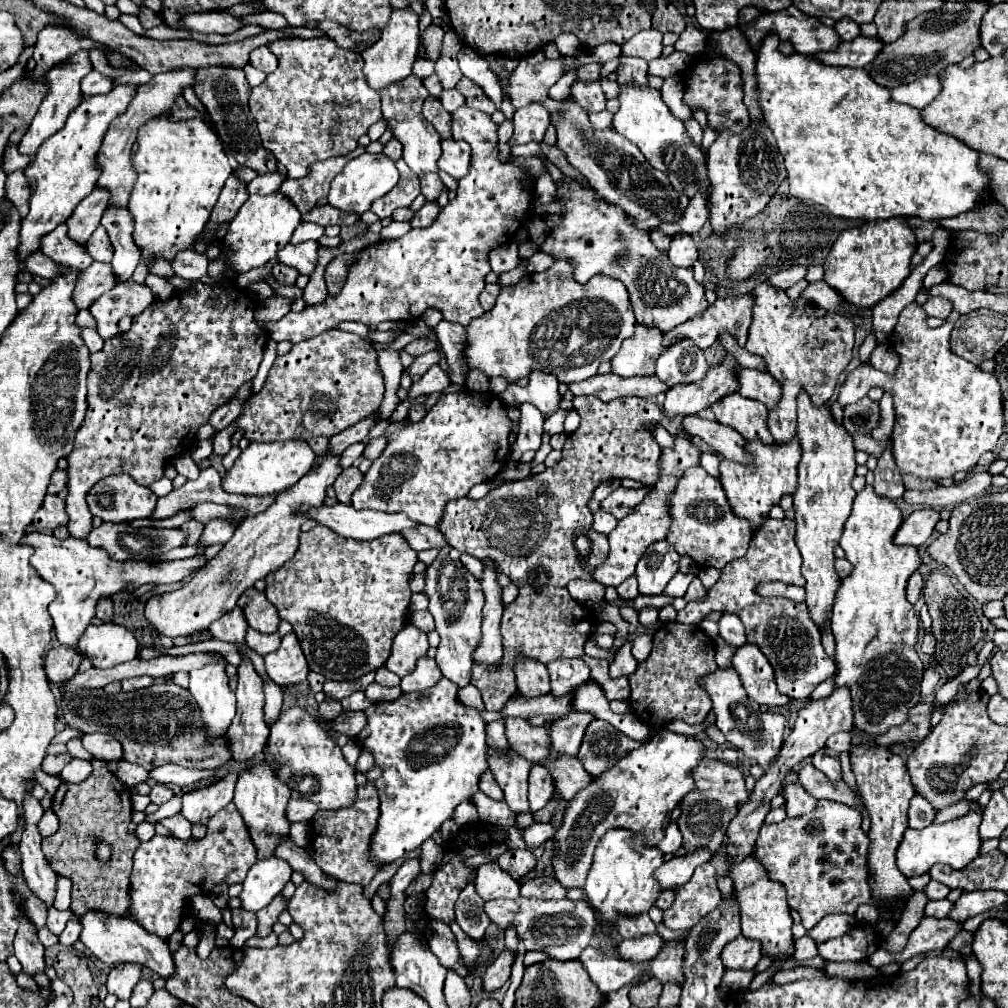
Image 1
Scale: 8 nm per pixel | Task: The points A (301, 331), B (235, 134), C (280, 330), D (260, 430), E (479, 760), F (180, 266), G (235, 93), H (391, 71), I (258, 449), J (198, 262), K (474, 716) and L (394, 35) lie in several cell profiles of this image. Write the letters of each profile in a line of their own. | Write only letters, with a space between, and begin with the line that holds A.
A C
B G
D
E K
F J
H L
I

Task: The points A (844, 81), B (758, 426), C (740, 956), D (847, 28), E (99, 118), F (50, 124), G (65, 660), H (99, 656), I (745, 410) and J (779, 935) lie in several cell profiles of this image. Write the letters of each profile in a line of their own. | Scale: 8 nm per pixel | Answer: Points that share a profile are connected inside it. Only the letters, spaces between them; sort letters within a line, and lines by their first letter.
A
B I
C
D
E
F
G
H
J

